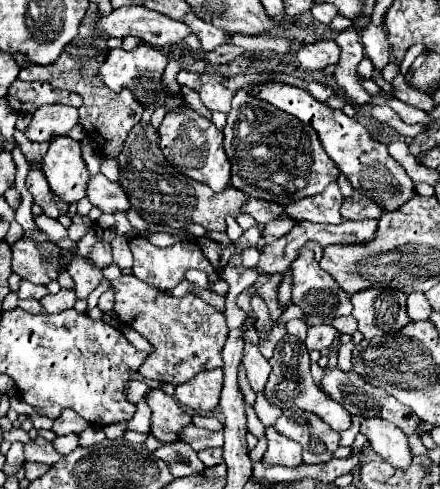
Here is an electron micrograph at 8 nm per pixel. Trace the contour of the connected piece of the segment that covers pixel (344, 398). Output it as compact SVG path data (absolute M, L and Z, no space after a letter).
M324 369L324 379L322 379L322 389L326 393L330 393L330 397L334 401L338 401L346 411L350 411L352 415L358 417L380 417L380 419L388 419L392 421L396 427L400 427L406 435L418 435L422 437L422 433L418 431L418 427L422 425L422 419L412 413L408 407L404 407L400 401L396 401L392 395L388 395L382 387L374 387L370 383L366 383L360 375L356 375L356 371L346 371L342 373L340 369Z

